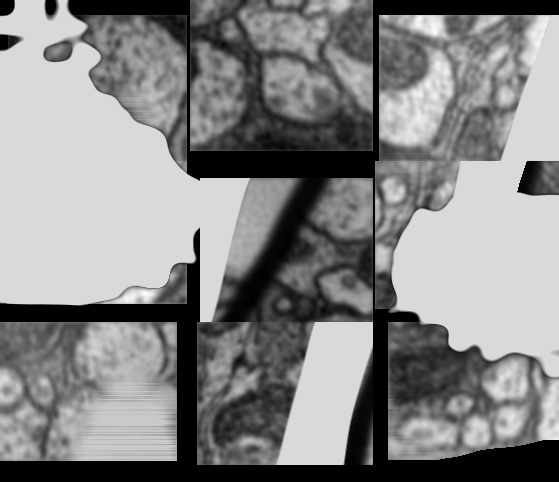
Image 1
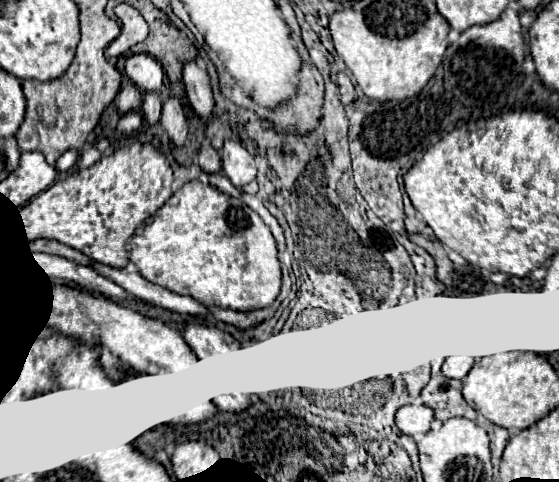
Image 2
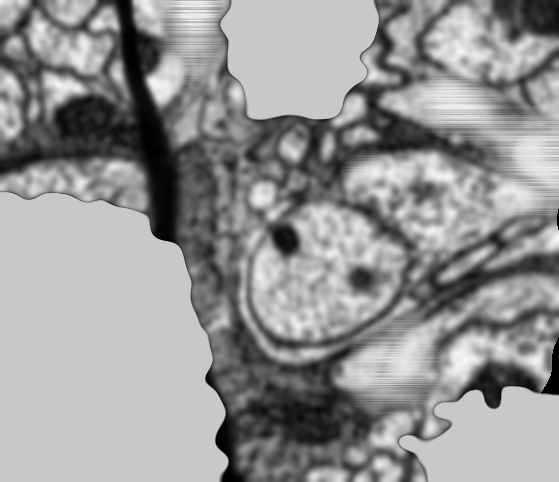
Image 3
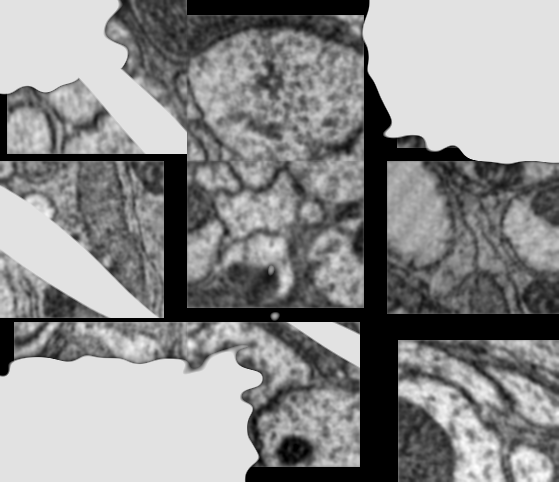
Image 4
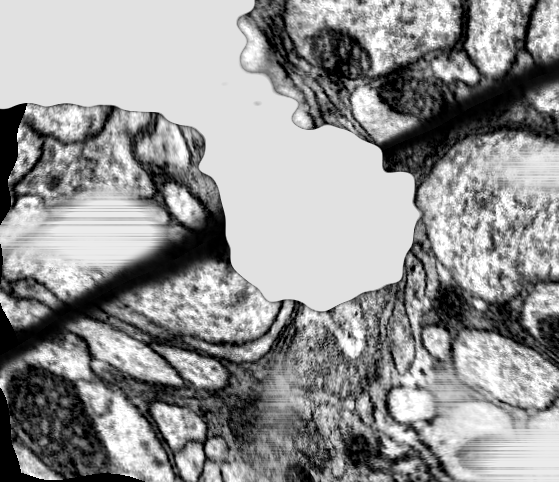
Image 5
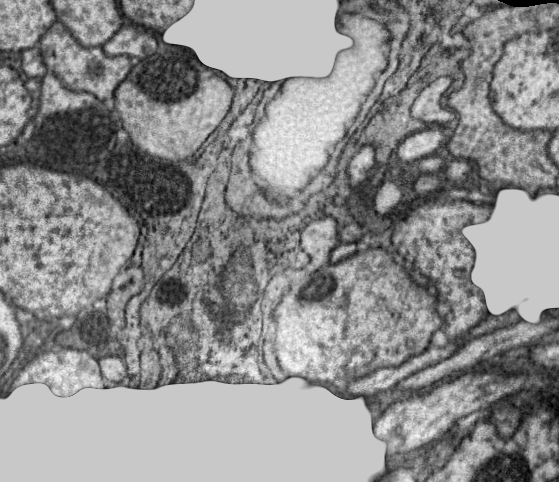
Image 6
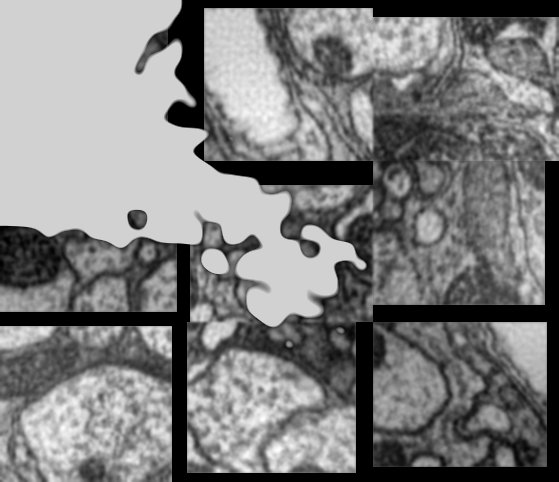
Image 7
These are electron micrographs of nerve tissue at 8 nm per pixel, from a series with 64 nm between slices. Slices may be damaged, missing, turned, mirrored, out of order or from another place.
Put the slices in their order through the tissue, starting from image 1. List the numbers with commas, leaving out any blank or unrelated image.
1, 7, 4, 3, 5, 2, 6

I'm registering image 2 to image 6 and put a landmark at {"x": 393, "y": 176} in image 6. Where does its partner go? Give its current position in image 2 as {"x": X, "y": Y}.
{"x": 165, "y": 96}

